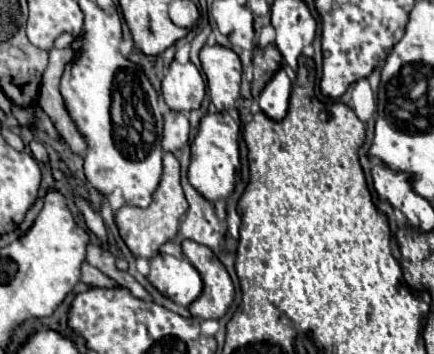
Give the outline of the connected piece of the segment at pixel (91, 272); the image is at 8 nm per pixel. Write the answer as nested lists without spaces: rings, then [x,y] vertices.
[[[88,262],[82,264],[82,282],[86,282],[88,286],[114,286],[116,284],[114,280],[104,276],[98,268],[90,266]]]

